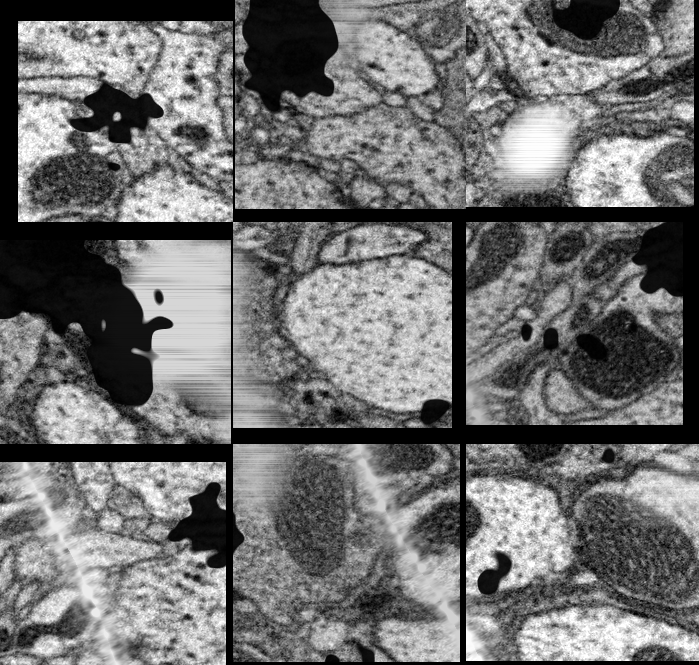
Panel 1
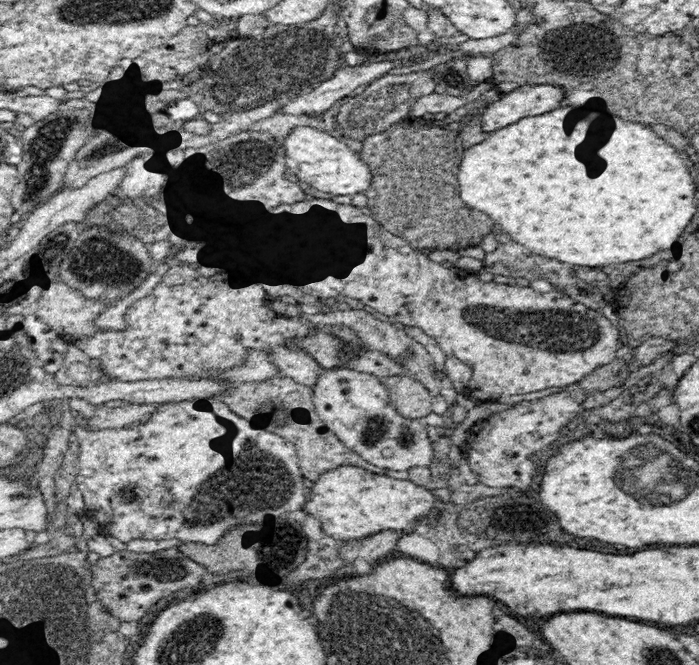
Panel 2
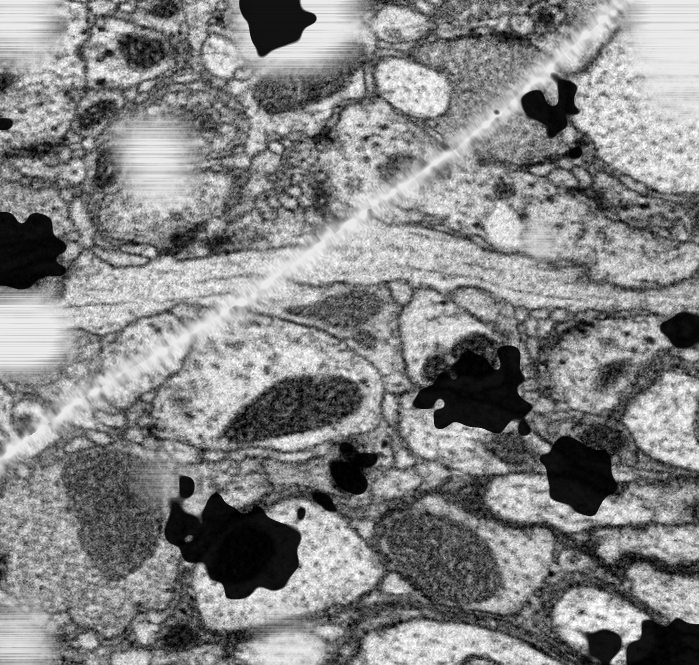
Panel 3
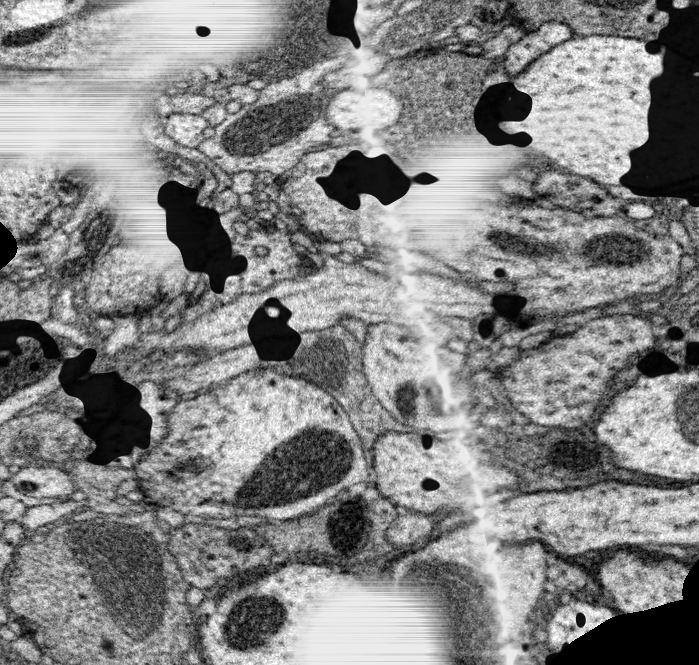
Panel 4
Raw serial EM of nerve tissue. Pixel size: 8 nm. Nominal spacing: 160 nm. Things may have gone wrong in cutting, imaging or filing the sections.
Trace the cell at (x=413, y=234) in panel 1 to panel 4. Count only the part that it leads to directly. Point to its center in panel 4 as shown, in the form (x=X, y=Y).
(x=534, y=44)

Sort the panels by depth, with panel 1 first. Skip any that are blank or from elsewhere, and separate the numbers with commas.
1, 2, 4, 3

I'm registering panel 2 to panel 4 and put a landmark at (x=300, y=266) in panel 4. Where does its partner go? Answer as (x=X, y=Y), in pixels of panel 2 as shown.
(x=256, y=330)

